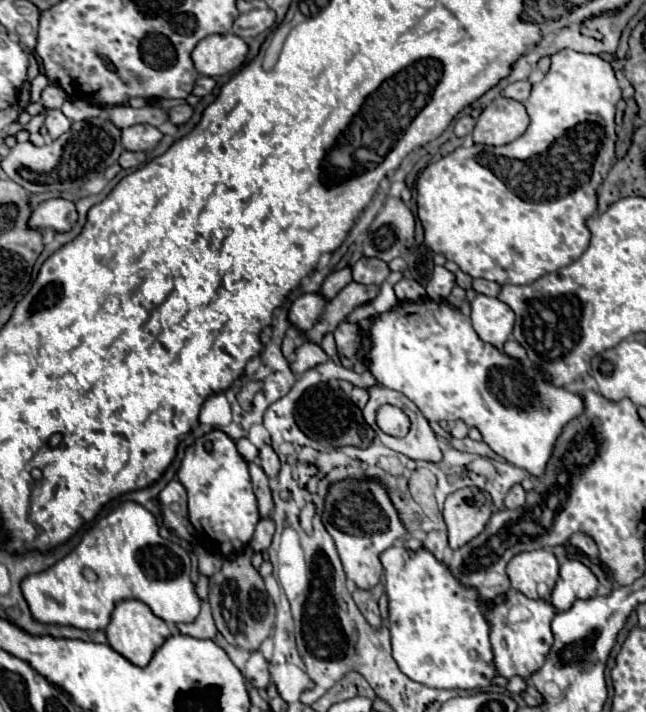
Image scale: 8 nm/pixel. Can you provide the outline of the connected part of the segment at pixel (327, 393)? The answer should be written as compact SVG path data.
M322 382L316 386L310 386L294 406L294 420L298 428L324 448L344 448L344 446L356 446L356 448L368 448L374 440L374 430L366 424L362 410L338 388L332 386L332 382Z

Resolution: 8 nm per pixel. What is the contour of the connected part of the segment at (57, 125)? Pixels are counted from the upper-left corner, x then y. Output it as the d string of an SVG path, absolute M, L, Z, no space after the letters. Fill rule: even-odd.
M52 110L52 112L48 112L44 126L46 126L46 130L48 130L50 138L52 138L52 140L56 140L56 138L60 138L64 132L68 132L68 130L70 130L72 122L70 122L70 120L60 112L60 110Z

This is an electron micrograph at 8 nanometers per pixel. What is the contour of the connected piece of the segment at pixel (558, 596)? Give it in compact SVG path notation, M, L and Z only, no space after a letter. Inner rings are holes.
M568 560L560 566L560 578L552 590L552 604L564 612L574 606L576 600L588 600L598 594L598 580L590 568L578 560Z

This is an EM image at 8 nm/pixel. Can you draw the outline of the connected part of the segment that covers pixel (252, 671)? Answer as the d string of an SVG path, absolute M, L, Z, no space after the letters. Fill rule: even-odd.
M252 652L250 660L246 662L244 678L258 690L264 690L268 686L268 662L260 652Z

